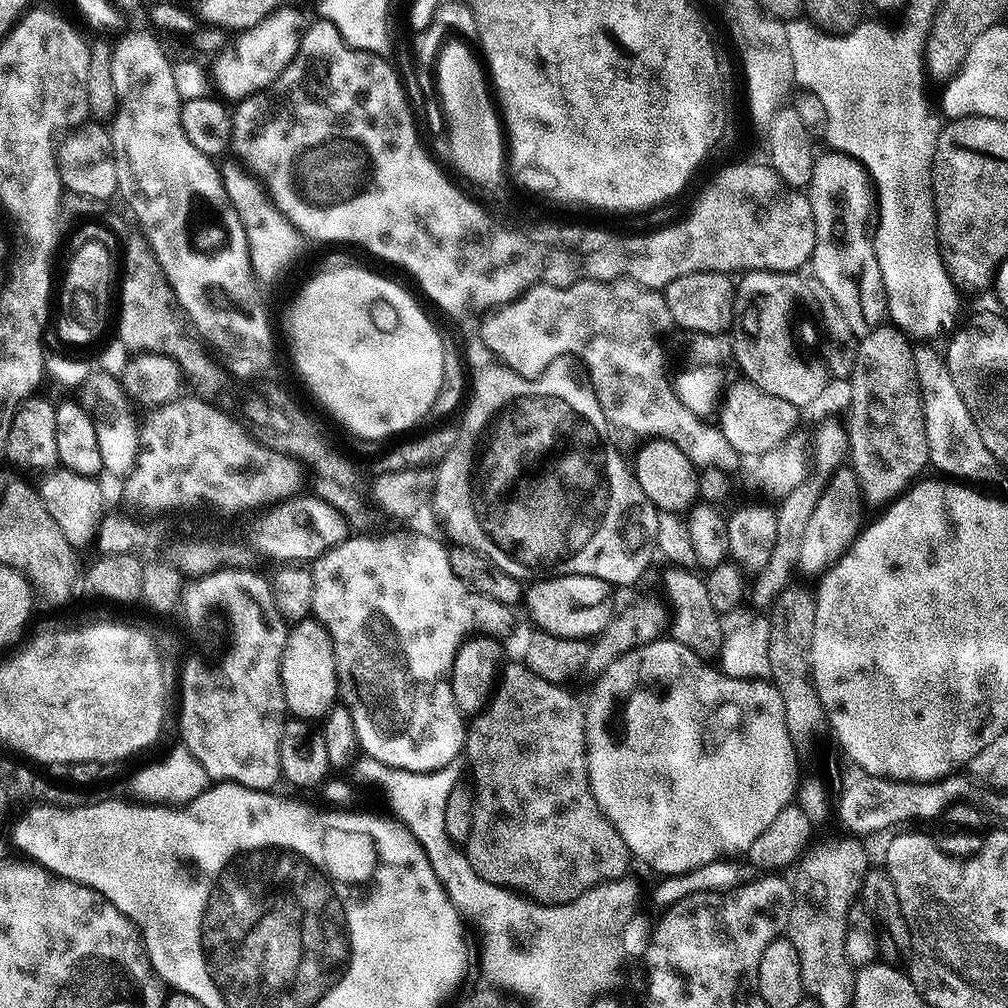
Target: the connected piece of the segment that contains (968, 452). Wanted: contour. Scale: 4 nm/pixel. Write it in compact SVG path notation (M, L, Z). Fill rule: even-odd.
M918 342L912 347L915 372L919 382L920 401L923 404L923 422L926 426L928 461L947 477L964 482L980 482L1000 472L999 464L979 433L978 424L966 407L958 388L950 376L949 366L939 349L931 343Z

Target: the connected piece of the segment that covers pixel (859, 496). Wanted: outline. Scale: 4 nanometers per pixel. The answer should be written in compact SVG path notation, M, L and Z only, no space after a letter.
M850 466L837 468L823 481L818 506L814 506L814 514L810 514L810 522L802 534L799 571L813 578L823 574L860 535L865 523L864 511L866 505L856 471Z

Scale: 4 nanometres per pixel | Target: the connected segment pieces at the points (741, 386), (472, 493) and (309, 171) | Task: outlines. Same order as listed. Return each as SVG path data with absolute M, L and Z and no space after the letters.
M736 378L728 385L722 397L719 416L718 427L722 434L726 434L726 442L730 442L730 446L734 446L734 450L738 450L742 458L758 458L766 454L766 450L774 450L778 442L797 431L799 424L796 423L799 422L802 412L785 399L766 394L766 390L754 386L749 380Z
M568 358L555 360L539 374L531 376L518 374L513 368L495 367L484 368L477 380L475 377L470 388L470 403L462 412L465 432L461 431L457 435L456 445L448 451L435 469L436 489L432 491L430 508L437 512L436 516L440 519L441 526L445 528L443 535L449 541L452 539L452 542L473 548L478 554L488 557L489 562L510 572L513 578L521 582L531 582L550 576L582 574L602 578L602 582L613 586L630 582L638 583L643 578L643 572L647 570L652 556L657 555L656 518L658 512L649 505L646 494L641 493L642 486L635 484L636 474L629 467L629 461L627 464L623 454L616 452L614 445L608 444L610 421L608 415L600 410L600 399L596 397L591 383L582 375L581 369Z
M340 140L338 146L306 146L306 158L300 158L298 154L298 162L296 162L296 184L294 184L294 190L296 190L296 200L298 202L304 202L312 208L336 208L336 206L342 206L342 204L350 204L352 200L356 198L362 198L368 188L370 188L370 182L372 182L372 162L368 162L368 150L366 146L356 146L356 144L350 144L350 140Z

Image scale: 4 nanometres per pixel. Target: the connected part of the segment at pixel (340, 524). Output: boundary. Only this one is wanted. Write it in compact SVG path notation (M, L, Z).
M297 494L289 500L281 500L279 504L273 504L251 517L248 536L262 555L280 560L276 562L304 564L320 559L322 554L348 539L350 526L343 514L314 494L304 495Z

